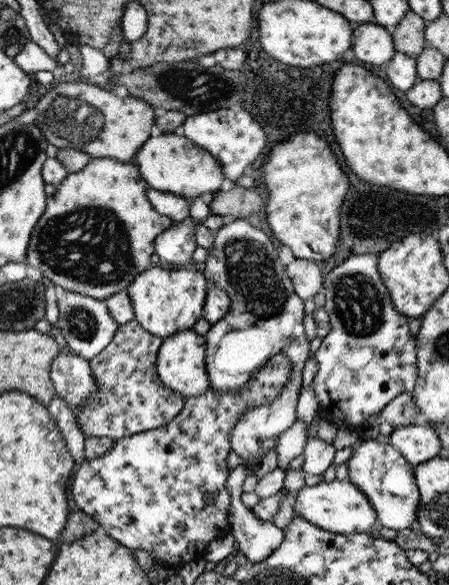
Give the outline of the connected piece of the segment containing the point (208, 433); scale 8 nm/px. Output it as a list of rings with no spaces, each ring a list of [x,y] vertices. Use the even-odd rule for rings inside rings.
[[[276,354],[276,356],[267,359],[265,364],[258,368],[258,372],[254,372],[254,376],[248,380],[248,383],[244,386],[245,388],[242,391],[225,394],[225,392],[220,393],[218,391],[208,390],[201,396],[186,397],[183,400],[180,412],[165,425],[149,431],[139,432],[138,434],[122,436],[122,438],[117,439],[114,442],[114,446],[112,446],[108,452],[104,452],[101,457],[96,456],[93,459],[85,458],[69,481],[70,496],[72,496],[75,506],[84,512],[84,514],[90,515],[91,518],[97,522],[102,532],[106,533],[114,541],[130,550],[135,548],[136,550],[146,550],[157,563],[169,564],[179,569],[184,563],[190,562],[190,560],[203,558],[209,542],[228,534],[229,526],[227,518],[228,506],[230,506],[230,493],[228,493],[228,489],[226,489],[226,478],[228,478],[231,469],[226,463],[226,456],[228,452],[230,452],[230,440],[228,440],[230,431],[234,429],[234,425],[236,425],[236,421],[238,421],[238,415],[242,415],[246,409],[256,407],[256,405],[269,404],[270,401],[275,400],[275,397],[279,394],[279,390],[282,389],[282,385],[284,385],[286,379],[288,379],[288,373],[290,373],[290,360],[284,358],[282,354]]]

